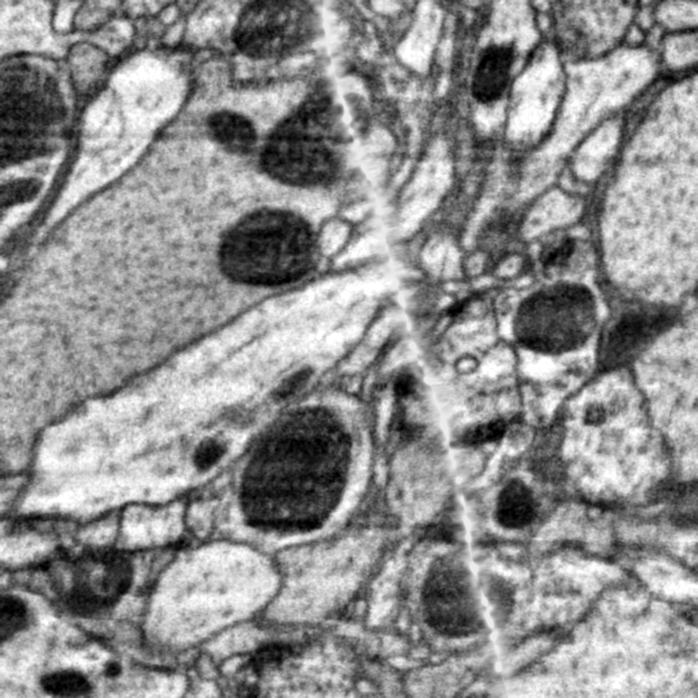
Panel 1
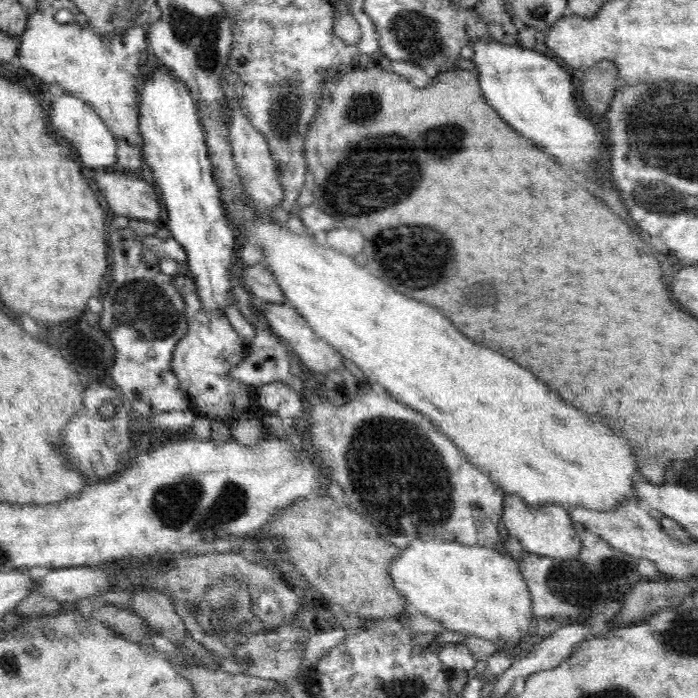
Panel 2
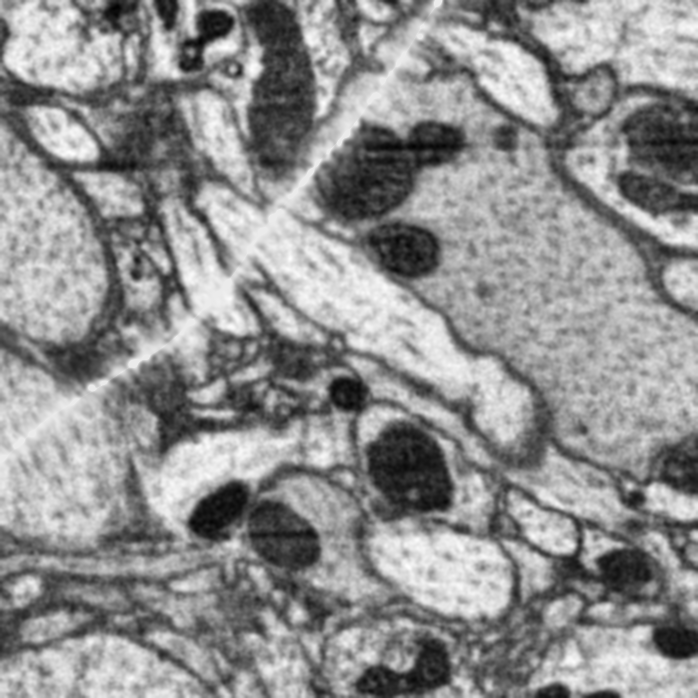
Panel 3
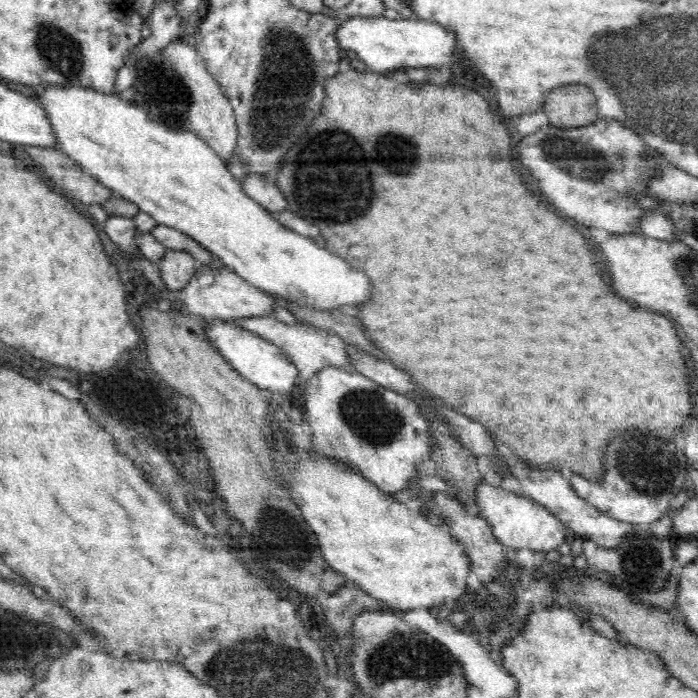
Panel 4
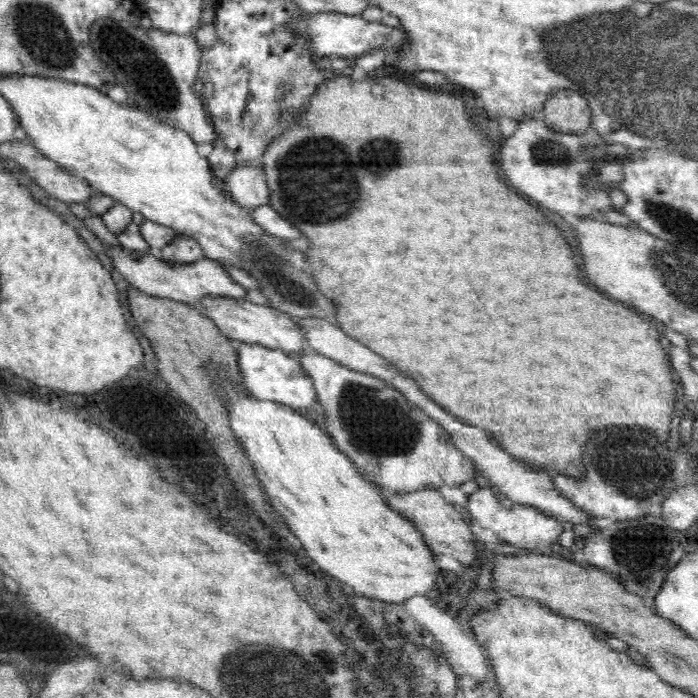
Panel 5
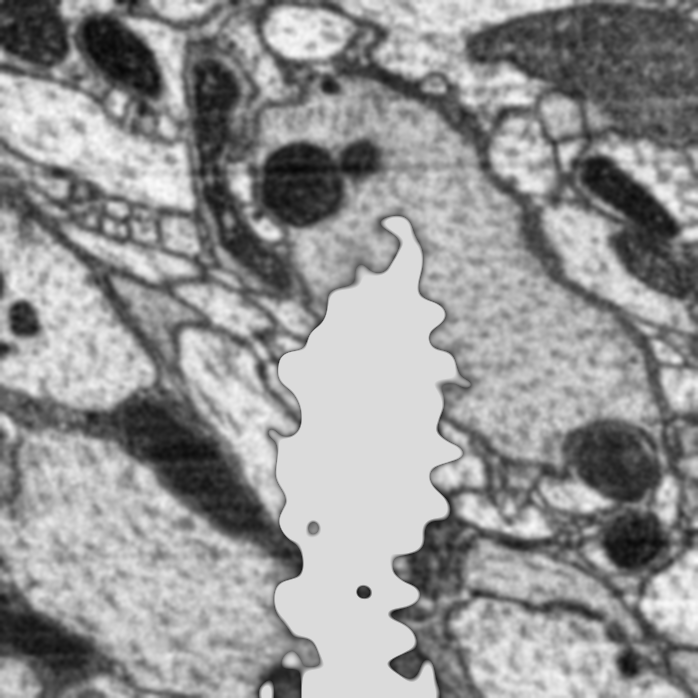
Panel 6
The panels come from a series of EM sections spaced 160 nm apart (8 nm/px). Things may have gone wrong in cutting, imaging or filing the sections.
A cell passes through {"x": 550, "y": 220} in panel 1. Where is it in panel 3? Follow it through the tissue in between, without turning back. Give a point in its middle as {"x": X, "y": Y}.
{"x": 114, "y": 197}

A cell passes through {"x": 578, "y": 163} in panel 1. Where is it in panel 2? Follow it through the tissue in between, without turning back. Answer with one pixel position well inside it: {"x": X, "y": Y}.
{"x": 72, "y": 117}

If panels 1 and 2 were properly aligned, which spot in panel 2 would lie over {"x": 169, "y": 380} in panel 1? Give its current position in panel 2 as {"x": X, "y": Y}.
{"x": 526, "y": 388}

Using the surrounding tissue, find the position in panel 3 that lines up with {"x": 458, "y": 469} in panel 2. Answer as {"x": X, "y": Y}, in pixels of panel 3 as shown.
{"x": 464, "y": 463}

